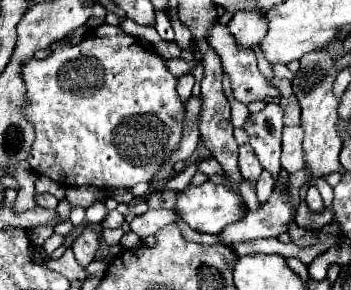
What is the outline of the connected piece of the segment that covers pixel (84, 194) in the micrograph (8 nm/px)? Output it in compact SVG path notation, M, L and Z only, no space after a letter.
M68 188L66 190L66 198L70 200L72 206L82 206L88 208L94 200L102 200L106 198L106 192L102 190L94 190L94 188Z

